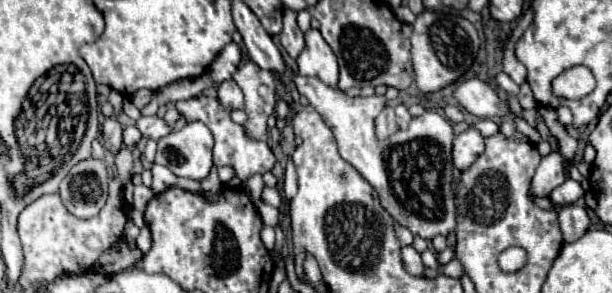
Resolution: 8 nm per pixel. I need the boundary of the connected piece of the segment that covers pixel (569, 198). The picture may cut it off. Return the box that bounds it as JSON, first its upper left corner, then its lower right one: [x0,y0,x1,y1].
[550,178,584,206]

